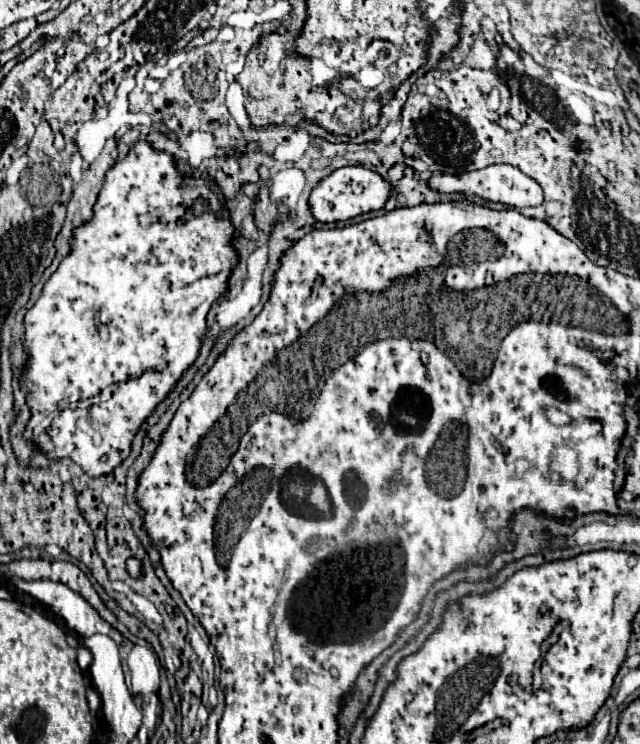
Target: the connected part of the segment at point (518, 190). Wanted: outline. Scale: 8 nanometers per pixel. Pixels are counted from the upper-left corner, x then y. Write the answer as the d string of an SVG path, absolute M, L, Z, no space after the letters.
M499 164L499 166L487 166L483 170L477 172L467 172L461 176L451 176L451 174L439 174L431 180L431 186L441 190L441 192L465 192L465 194L475 194L481 196L485 200L491 202L501 202L513 208L525 208L525 206L539 206L543 202L543 190L541 186L525 176L521 170L507 166L507 164Z

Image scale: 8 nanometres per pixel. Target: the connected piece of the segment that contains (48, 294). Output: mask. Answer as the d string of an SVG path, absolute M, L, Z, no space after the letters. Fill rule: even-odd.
M137 142L127 158L107 172L93 220L75 230L71 254L25 316L25 348L31 356L27 380L35 386L29 400L33 418L25 436L37 442L49 458L69 456L89 476L109 474L127 458L141 422L153 414L155 406L195 362L205 334L205 316L213 300L225 294L227 278L237 262L229 244L233 234L229 218L221 210L201 214L187 208L181 194L185 184L205 184L205 180L181 178L171 154L153 150L149 142ZM157 374L163 374L163 388L157 388ZM111 384L119 385L108 401L88 410L75 407L81 402L81 388L107 388ZM45 418L54 418L47 430L41 428Z

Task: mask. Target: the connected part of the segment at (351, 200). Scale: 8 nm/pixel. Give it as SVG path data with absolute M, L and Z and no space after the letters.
M347 166L331 172L313 188L309 196L309 208L317 222L335 224L383 208L383 204L389 198L389 192L391 192L389 182L385 182L377 172L371 172L363 166Z

